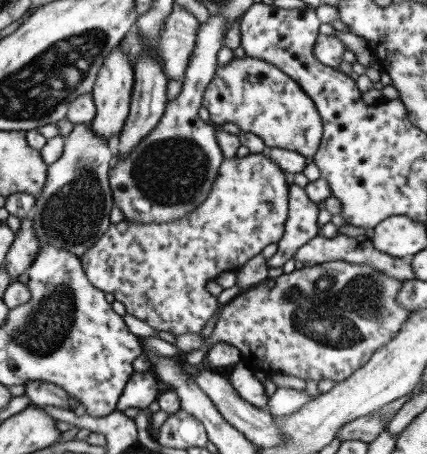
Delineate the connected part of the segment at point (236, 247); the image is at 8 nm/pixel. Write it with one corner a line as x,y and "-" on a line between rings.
250,153
245,158
235,157
234,159
225,159
220,164
218,169
218,175
216,175
216,181
212,185
212,191
204,199
204,202
200,204
196,210
189,212
186,216
173,220
172,222
149,222
148,224
140,224
139,222
130,222
124,219
120,223
110,223
108,230
100,236
100,239
96,242
96,245
92,246
92,249
88,249
81,257
81,263
86,274
87,279
98,289
104,292
112,292
115,296
115,300
119,300
124,304
127,313
144,320
148,326
152,326
154,330
162,330
162,332
170,332
170,334
190,334
191,332
201,332
201,330
208,324
208,320
216,314
219,303
217,296
213,296
206,284
208,280
215,280
215,278
224,271
236,272
243,264
246,264
248,260
251,260
254,256
268,253
275,245
282,239
282,235
285,231
285,222
288,216
289,205
289,184
284,177
284,171
282,171
276,163
270,158
264,156
261,153

